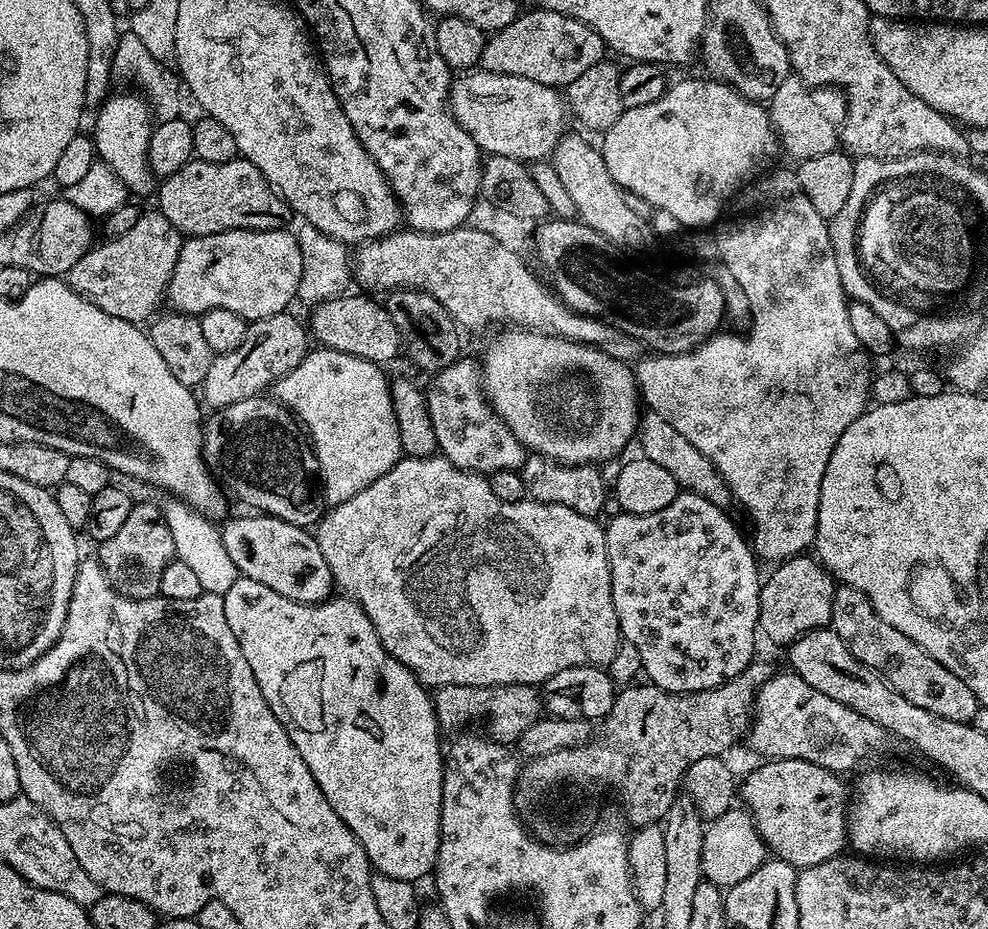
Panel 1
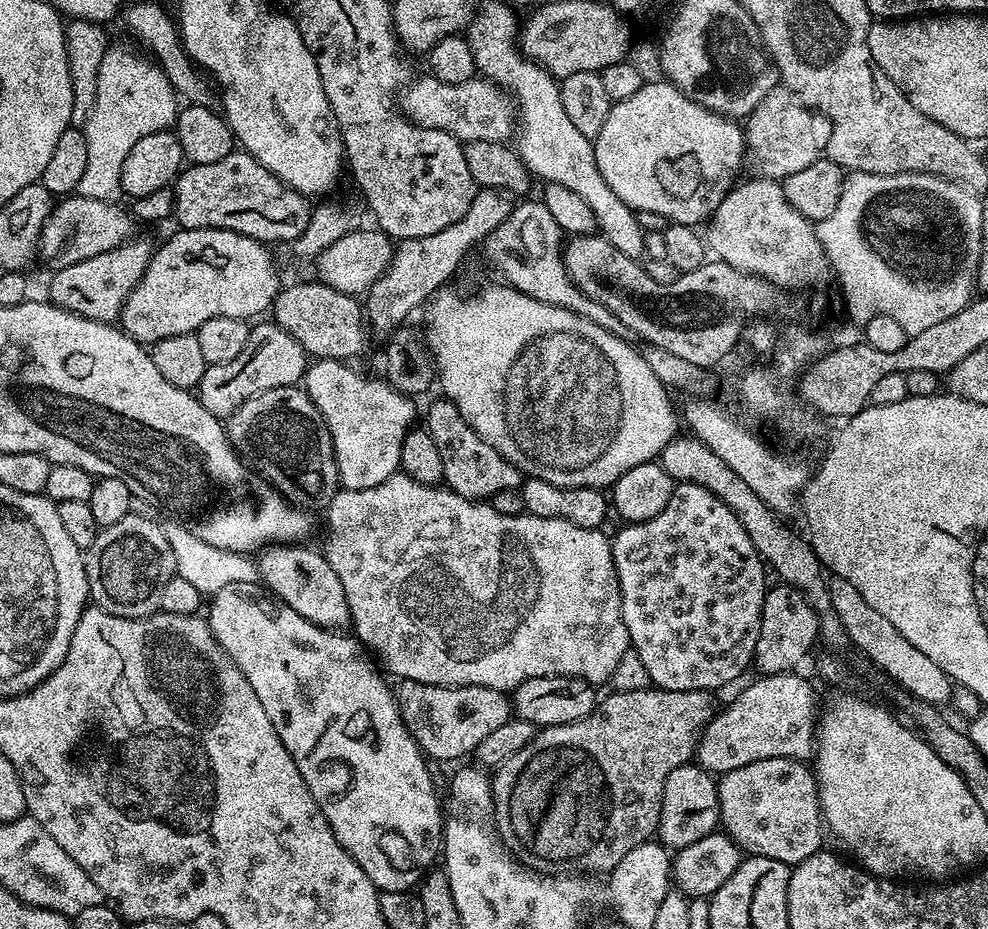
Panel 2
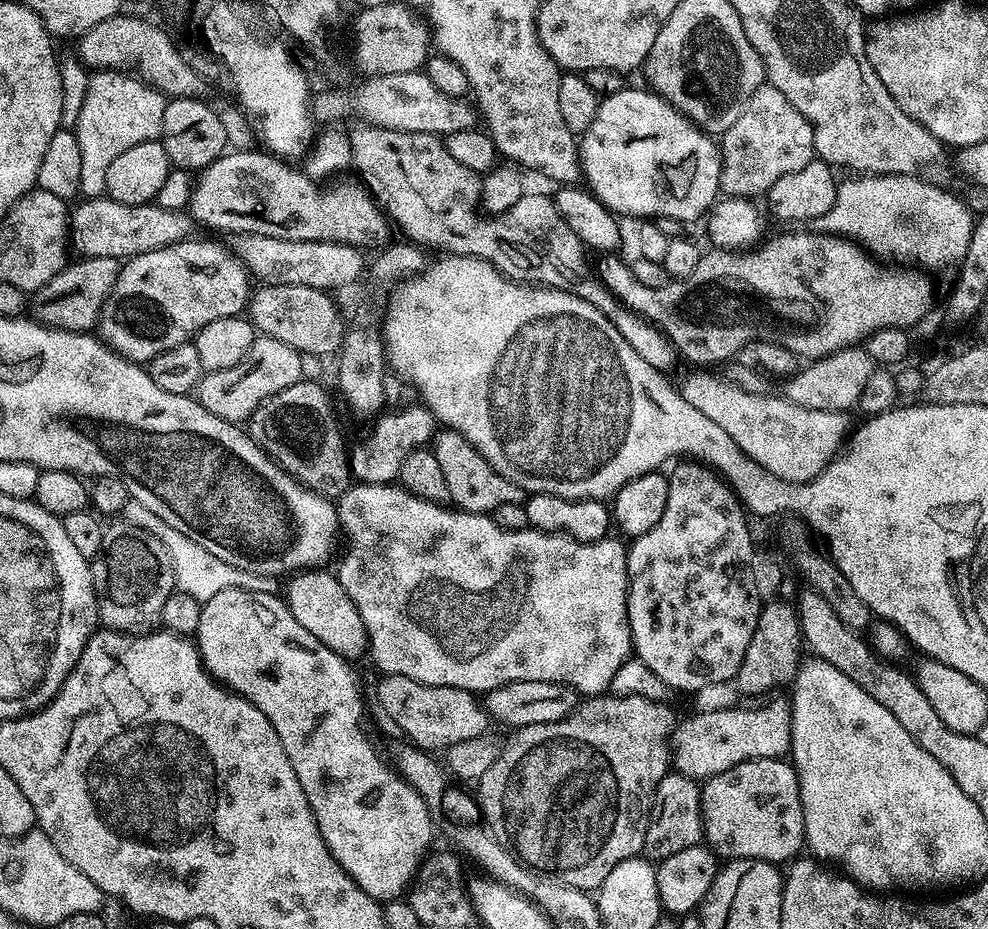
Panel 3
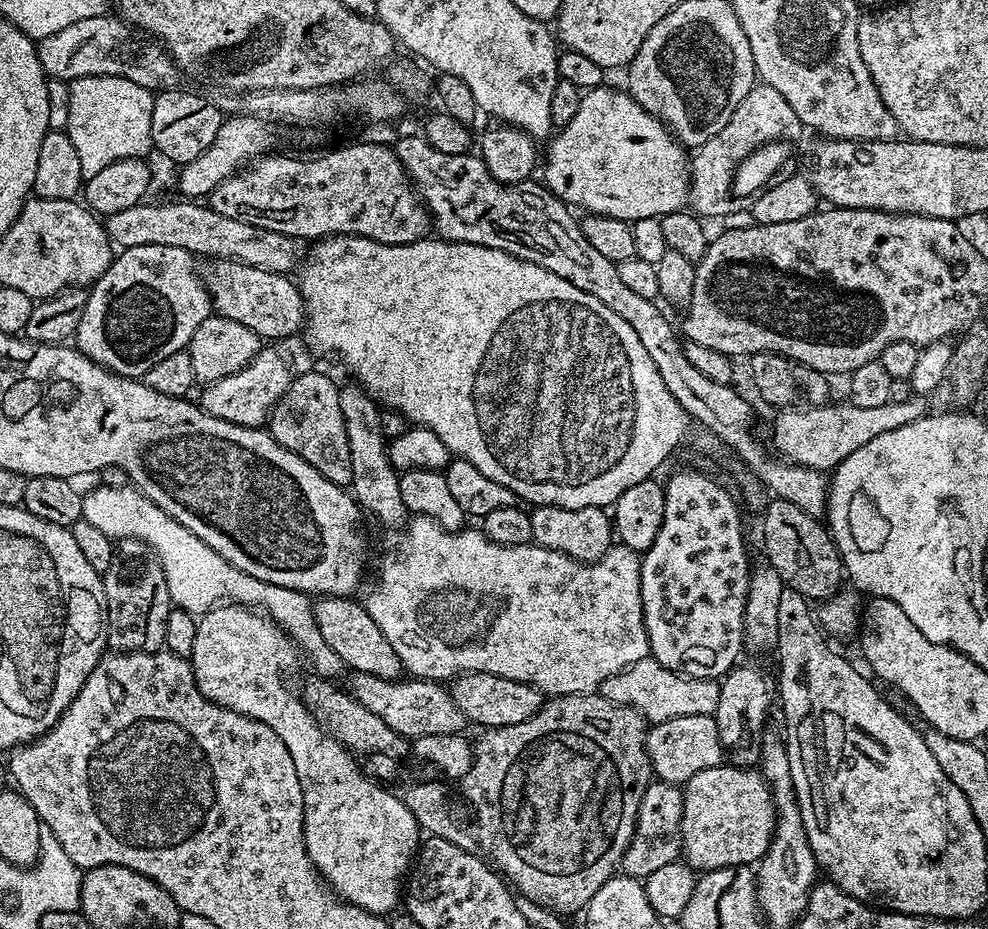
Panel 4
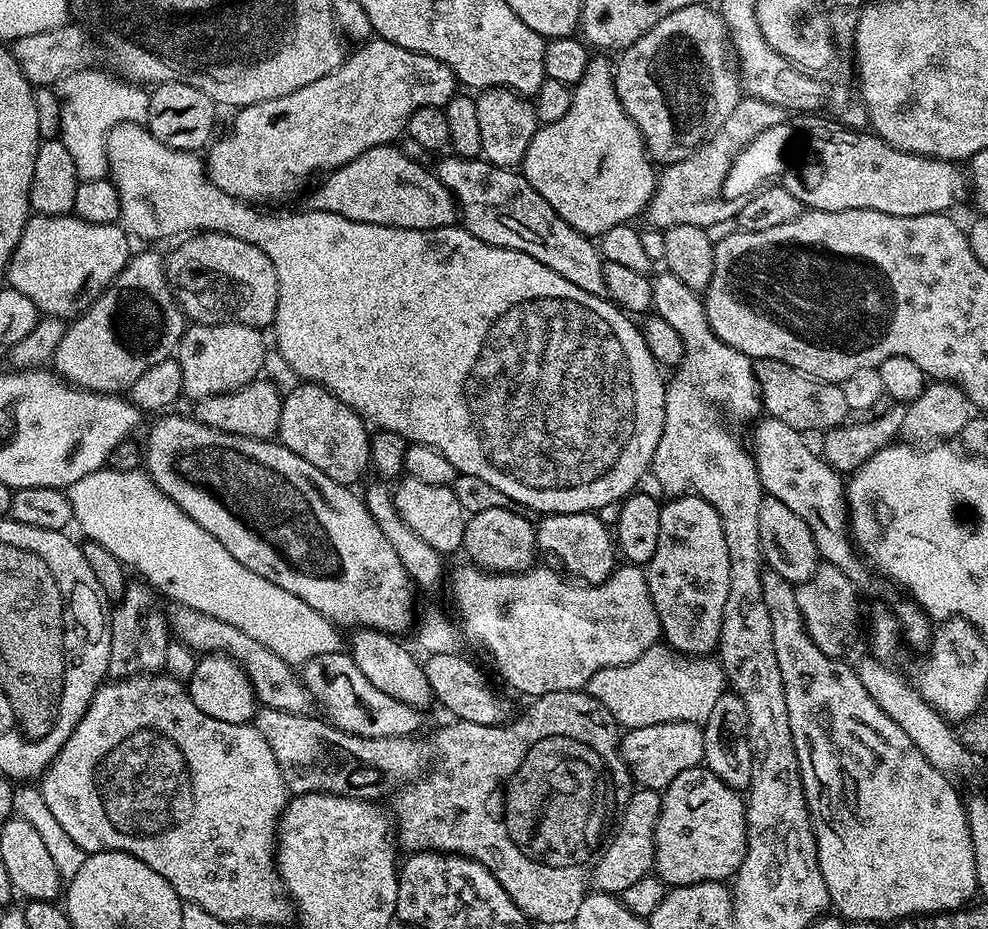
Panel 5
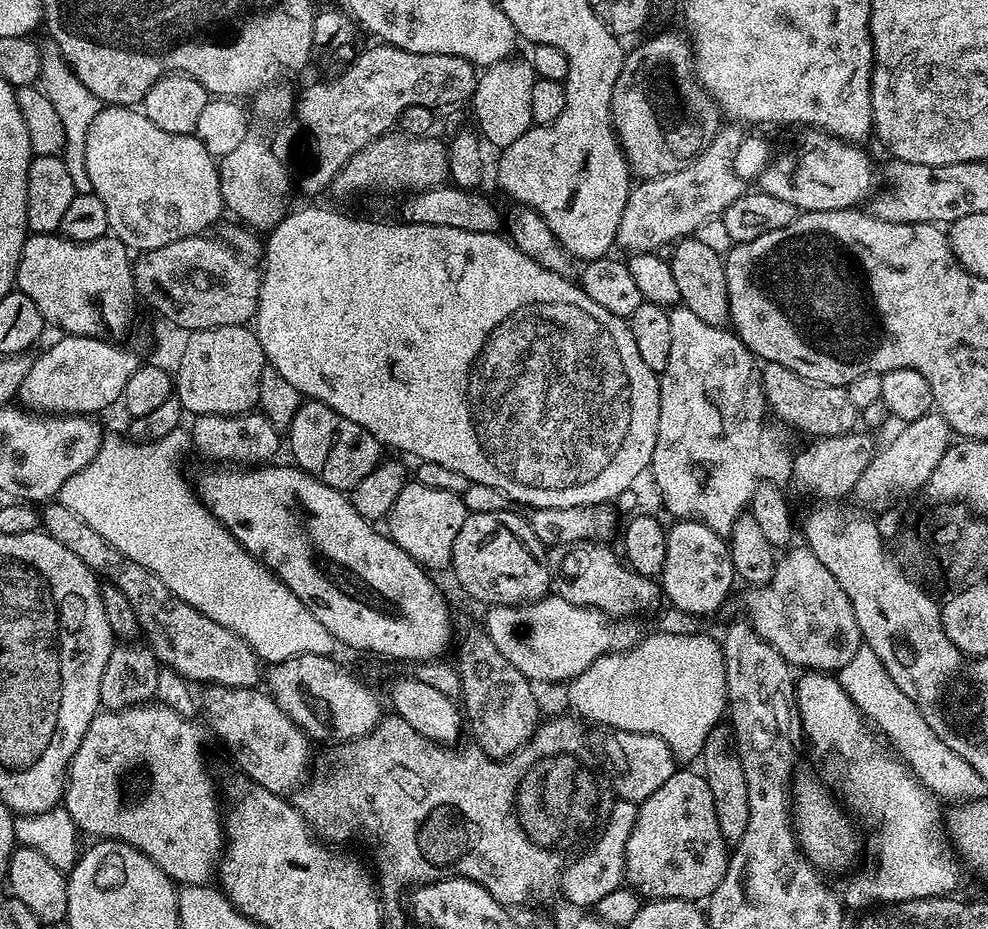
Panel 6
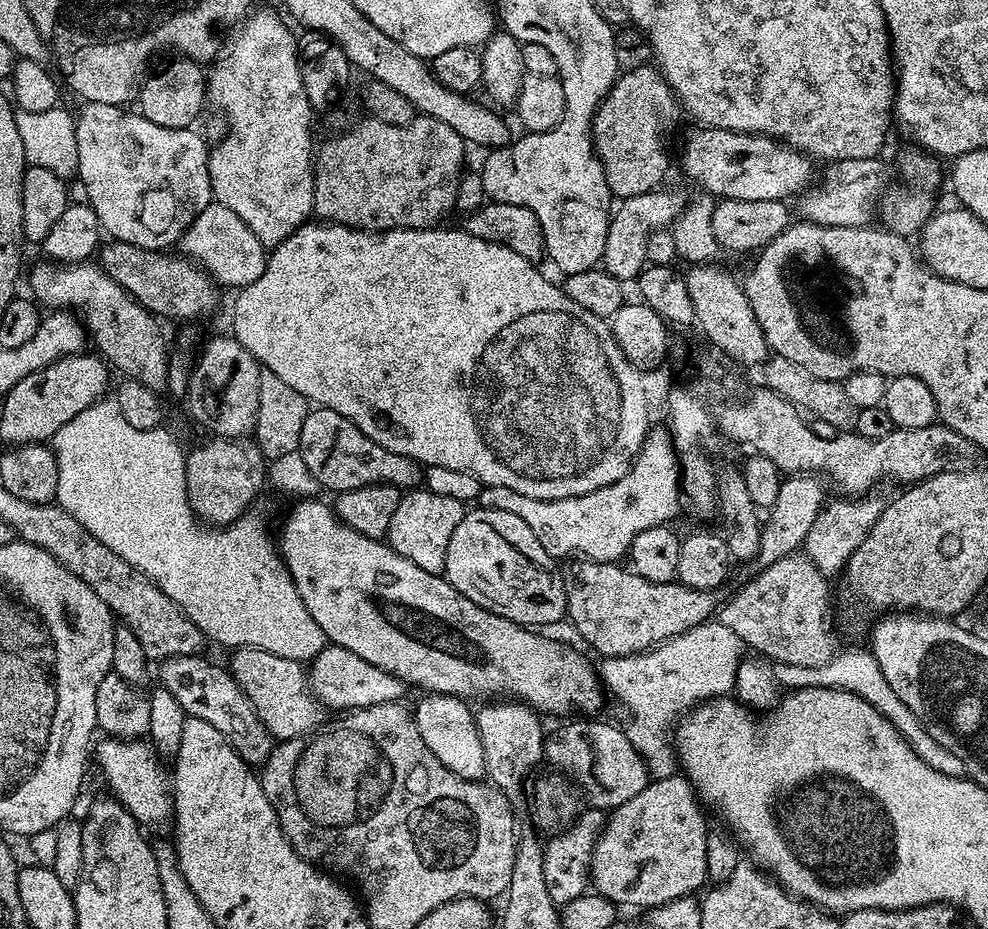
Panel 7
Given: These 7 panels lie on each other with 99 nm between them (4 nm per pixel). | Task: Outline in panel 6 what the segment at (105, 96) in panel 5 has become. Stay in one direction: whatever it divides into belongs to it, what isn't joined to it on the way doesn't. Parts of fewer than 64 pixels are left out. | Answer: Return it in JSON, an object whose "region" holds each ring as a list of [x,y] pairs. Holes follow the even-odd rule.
{"region":[[[41,43],[39,50],[40,79],[38,87],[46,94],[47,100],[54,106],[58,118],[62,121],[62,130],[66,134],[62,153],[66,162],[66,170],[70,173],[76,193],[90,193],[92,192],[90,176],[86,174],[86,130],[90,130],[90,122],[94,122],[94,118],[100,112],[102,107],[100,99],[94,94],[90,94],[90,90],[86,90],[86,86],[82,86],[82,82],[78,82],[74,70],[62,58],[62,54],[56,49],[55,44]]]}

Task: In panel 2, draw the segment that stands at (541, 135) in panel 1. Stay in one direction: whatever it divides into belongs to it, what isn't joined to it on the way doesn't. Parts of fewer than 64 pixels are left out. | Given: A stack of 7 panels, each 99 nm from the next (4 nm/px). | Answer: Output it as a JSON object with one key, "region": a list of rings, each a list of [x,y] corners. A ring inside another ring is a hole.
{"region":[[[430,74],[423,75],[417,75],[403,89],[398,100],[400,111],[412,123],[421,124],[423,128],[442,130],[461,142],[504,142],[513,135],[514,101],[503,88],[483,78],[451,84]]]}

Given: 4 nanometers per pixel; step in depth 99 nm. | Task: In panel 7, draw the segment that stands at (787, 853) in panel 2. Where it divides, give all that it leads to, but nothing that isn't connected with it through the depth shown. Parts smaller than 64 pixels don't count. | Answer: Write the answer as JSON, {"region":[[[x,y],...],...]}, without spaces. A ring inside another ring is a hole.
{"region":[[[677,774],[661,780],[653,779],[648,787],[634,794],[630,802],[622,802],[622,806],[611,809],[593,849],[590,865],[591,887],[617,906],[629,904],[632,908],[644,908],[643,910],[674,902],[674,898],[699,893],[708,880],[706,846],[710,825],[704,821],[703,811],[705,812],[705,809],[697,797],[694,786],[683,775]]]}

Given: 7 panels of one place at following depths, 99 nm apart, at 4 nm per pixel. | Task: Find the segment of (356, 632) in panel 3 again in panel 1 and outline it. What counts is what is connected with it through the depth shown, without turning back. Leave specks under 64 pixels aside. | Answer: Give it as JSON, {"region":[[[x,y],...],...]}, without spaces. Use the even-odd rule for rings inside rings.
{"region":[[[248,515],[252,516],[236,516],[221,527],[223,546],[240,576],[262,582],[262,586],[278,590],[282,598],[303,604],[315,604],[333,595],[330,566],[326,566],[326,558],[322,558],[316,537],[308,528],[299,528],[277,516]]]}

